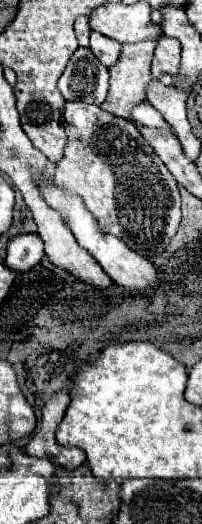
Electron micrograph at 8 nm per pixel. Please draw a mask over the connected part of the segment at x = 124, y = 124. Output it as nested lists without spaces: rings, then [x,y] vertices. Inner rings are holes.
[[[67,102],[63,116],[65,116],[65,132],[69,136],[69,142],[65,146],[63,160],[57,162],[55,168],[57,184],[83,196],[85,206],[93,212],[103,232],[119,236],[129,248],[143,254],[145,258],[161,254],[169,244],[169,240],[175,236],[181,222],[181,208],[179,208],[181,198],[179,198],[177,182],[173,180],[167,166],[161,162],[161,158],[155,156],[153,148],[141,136],[133,120],[109,116],[109,112],[101,110],[99,106],[81,104],[81,102]],[[119,218],[125,218],[125,230],[119,224]]]

